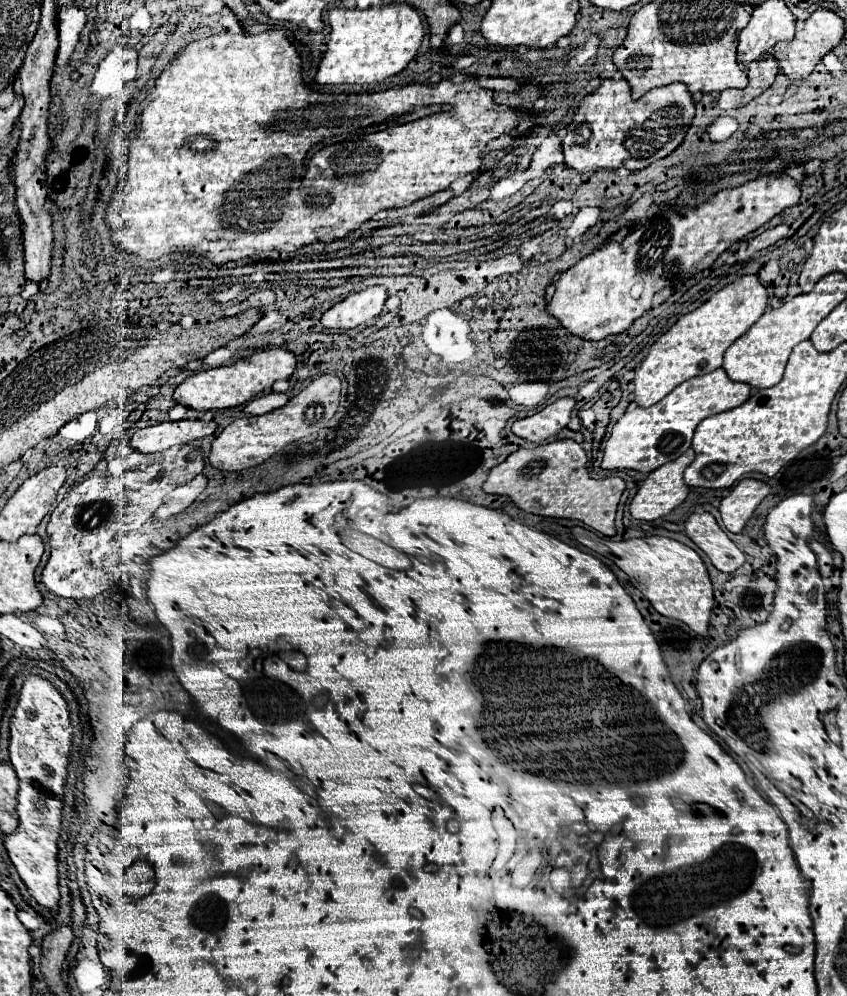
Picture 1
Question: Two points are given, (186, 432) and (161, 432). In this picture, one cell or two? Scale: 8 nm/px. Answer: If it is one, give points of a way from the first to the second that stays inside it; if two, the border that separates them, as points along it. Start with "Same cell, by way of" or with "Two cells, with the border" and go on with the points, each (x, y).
Same cell, by way of (174, 432)

